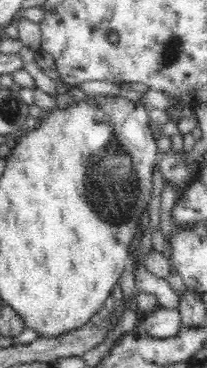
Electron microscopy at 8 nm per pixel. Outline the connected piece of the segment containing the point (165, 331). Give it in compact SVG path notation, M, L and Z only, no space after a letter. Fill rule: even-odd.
M160 307L140 316L137 327L157 339L173 337L182 327L180 311L178 308Z

